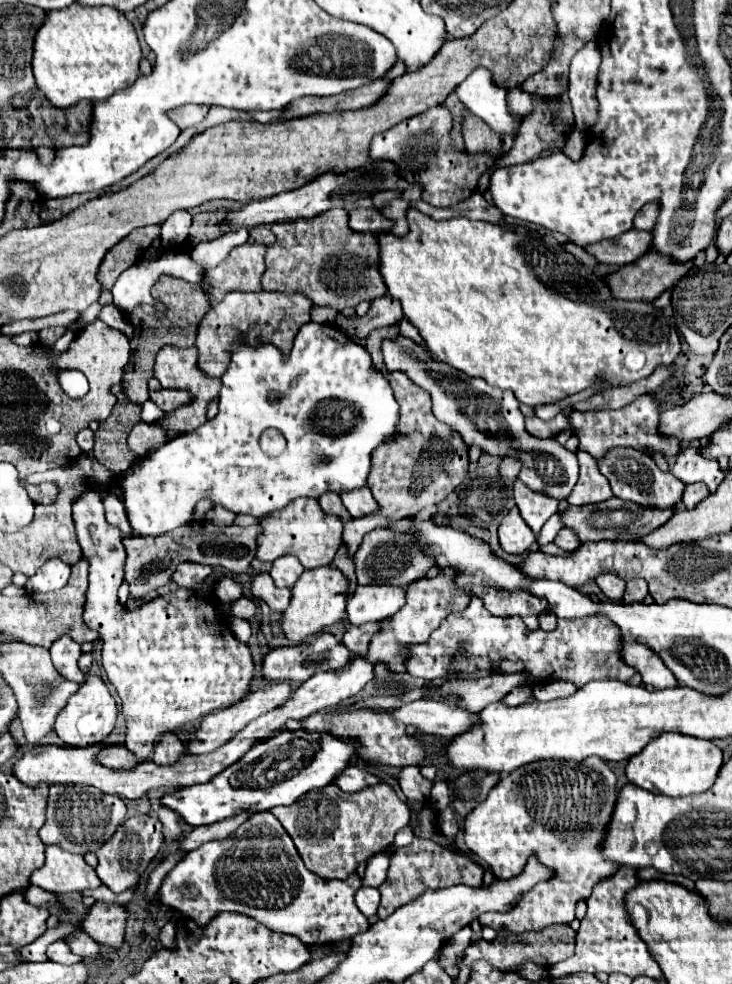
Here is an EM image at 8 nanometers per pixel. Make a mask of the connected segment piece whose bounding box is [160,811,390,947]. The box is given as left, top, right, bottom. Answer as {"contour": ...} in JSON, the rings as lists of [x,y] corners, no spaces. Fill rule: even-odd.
{"contour":[[[266,811],[246,819],[228,839],[204,843],[202,847],[186,853],[182,861],[166,875],[160,887],[160,899],[162,899],[162,905],[178,909],[186,917],[194,919],[200,927],[206,927],[214,919],[214,915],[218,915],[220,911],[236,911],[236,913],[254,917],[258,923],[266,925],[268,929],[276,933],[298,937],[306,947],[332,945],[342,939],[350,939],[356,933],[364,933],[370,927],[368,919],[356,907],[354,895],[362,885],[378,887],[386,879],[388,865],[390,865],[390,855],[380,853],[368,861],[364,879],[356,875],[350,875],[344,881],[320,879],[318,875],[312,875],[304,867],[304,861],[300,859],[290,835],[278,823],[278,819],[270,811]]]}

